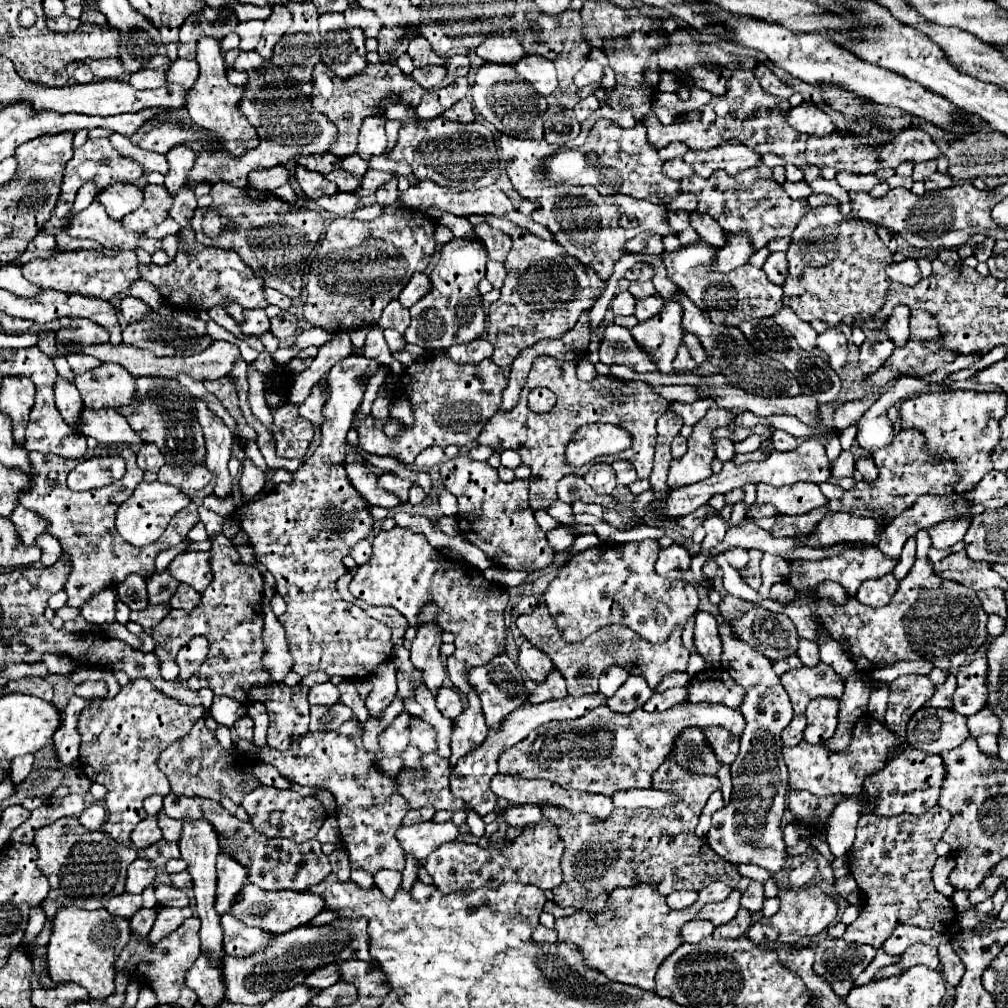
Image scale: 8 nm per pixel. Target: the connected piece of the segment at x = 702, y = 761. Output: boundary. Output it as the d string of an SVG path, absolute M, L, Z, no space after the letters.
M686 727L676 737L672 745L674 761L684 767L690 773L704 773L704 775L716 775L722 783L720 791L724 795L724 803L730 801L732 781L730 781L730 767L720 765L716 759L714 749L704 739L704 731L700 727Z

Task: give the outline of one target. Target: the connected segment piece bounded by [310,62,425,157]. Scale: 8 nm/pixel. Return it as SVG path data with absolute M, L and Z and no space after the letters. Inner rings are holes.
M324 63L316 64L310 101L312 101L312 107L316 111L324 113L338 127L340 139L338 139L338 143L332 145L332 153L338 157L346 157L346 155L356 153L360 123L368 115L382 115L386 101L400 101L416 107L425 89L418 85L412 85L412 81L412 77L402 73L396 64L380 63L380 65L375 65L369 63L364 69L364 75L354 75L352 79L340 79Z

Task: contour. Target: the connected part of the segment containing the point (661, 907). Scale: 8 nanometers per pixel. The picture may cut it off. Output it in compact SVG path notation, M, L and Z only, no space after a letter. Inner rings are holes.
M646 883L640 887L624 887L612 891L608 905L616 909L616 917L606 925L596 925L588 911L578 911L576 915L556 919L558 941L576 943L584 953L588 967L602 971L608 979L620 981L626 985L634 985L646 991L654 991L654 975L658 965L682 945L680 927L696 917L706 903L720 903L732 893L732 889L724 883L710 883L704 887L696 899L696 903L688 909L670 909L666 905L666 897L648 887Z

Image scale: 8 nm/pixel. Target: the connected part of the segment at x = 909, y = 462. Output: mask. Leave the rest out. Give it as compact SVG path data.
M900 431L894 435L894 441L876 451L876 467L880 471L876 483L868 485L864 481L856 483L854 489L842 491L836 485L821 483L819 487L828 499L828 503L816 511L810 511L808 515L800 517L788 517L782 515L776 527L772 529L774 537L794 537L794 535L808 535L816 523L826 515L826 513L836 513L836 511L848 511L856 517L872 517L878 521L880 527L886 527L896 515L900 515L904 509L912 507L912 503L926 493L932 495L948 495L954 491L956 483L956 471L952 471L952 463L940 463L940 459L928 459L924 455L924 435L920 431Z

